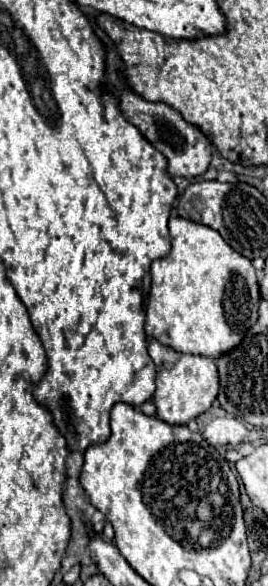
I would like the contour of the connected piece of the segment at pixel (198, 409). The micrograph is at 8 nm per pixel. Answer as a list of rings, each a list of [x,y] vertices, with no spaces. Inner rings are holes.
[[[150,339],[148,343],[148,353],[152,361],[156,363],[156,391],[154,391],[154,405],[156,413],[162,421],[172,423],[172,425],[186,425],[190,419],[198,417],[200,413],[208,411],[210,405],[217,399],[218,389],[218,369],[214,359],[202,357],[202,355],[184,355],[174,351],[172,347],[162,345],[156,339]]]

